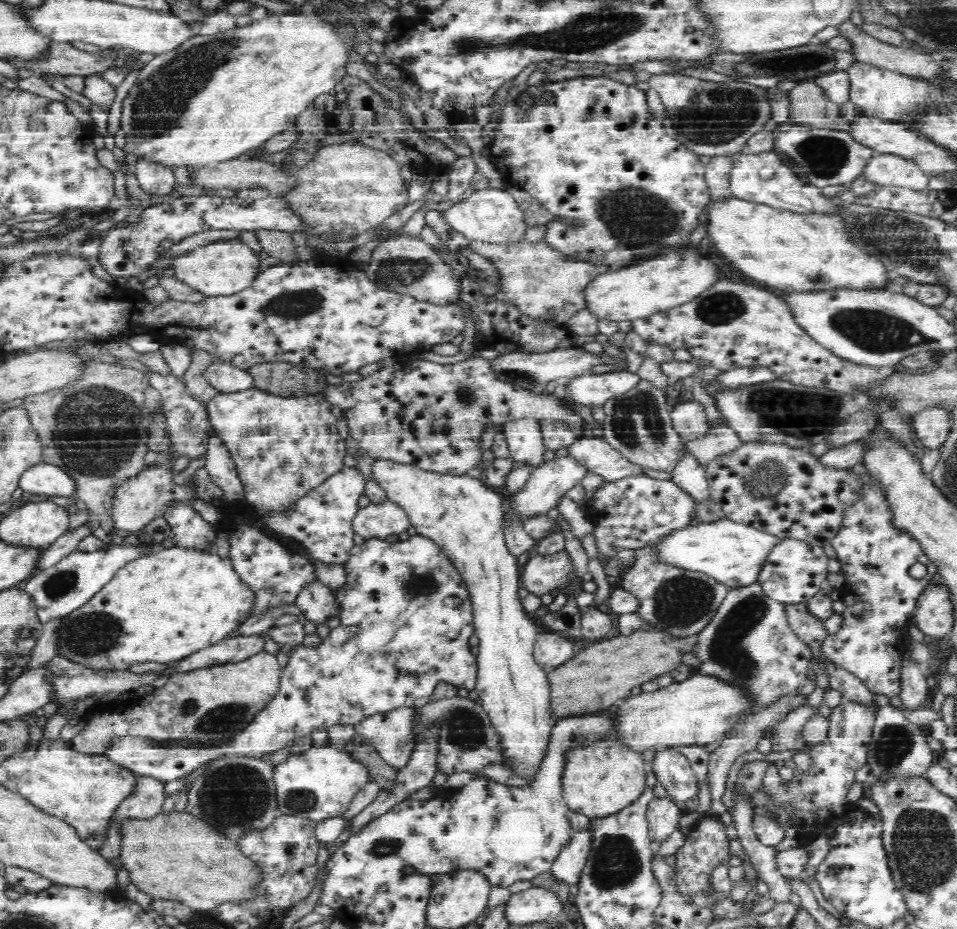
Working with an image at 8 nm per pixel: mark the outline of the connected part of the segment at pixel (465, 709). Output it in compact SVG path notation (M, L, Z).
M459 695L438 698L412 709L410 718L411 744L421 744L430 736L436 744L435 762L437 770L446 775L453 773L476 773L488 762L503 765L502 751L498 746L498 735L491 728L490 720L478 701Z

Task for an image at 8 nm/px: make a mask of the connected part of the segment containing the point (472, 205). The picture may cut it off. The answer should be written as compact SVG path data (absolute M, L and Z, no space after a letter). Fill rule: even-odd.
M506 188L478 190L468 199L460 201L442 214L454 231L462 233L469 240L494 243L514 242L524 239L529 230L526 214Z

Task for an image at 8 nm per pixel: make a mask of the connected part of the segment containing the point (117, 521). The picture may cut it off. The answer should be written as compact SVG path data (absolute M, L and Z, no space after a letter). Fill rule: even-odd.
M154 464L151 467L144 468L135 477L124 480L113 496L111 507L111 516L116 528L118 530L126 530L126 532L133 532L140 535L140 530L146 528L154 518L162 516L165 512L166 504L168 504L170 500L194 500L194 498L199 498L198 495L195 494L195 488L193 486L178 486L172 481L172 477L173 474L170 468Z

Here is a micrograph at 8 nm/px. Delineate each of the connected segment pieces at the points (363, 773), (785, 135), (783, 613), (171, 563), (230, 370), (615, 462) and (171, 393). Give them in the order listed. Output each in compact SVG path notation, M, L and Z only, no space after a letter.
M322 745L321 747L313 746L310 750L303 752L298 756L289 756L286 762L275 766L277 799L281 814L298 815L314 821L321 821L325 818L342 817L342 814L350 808L352 800L356 794L371 781L370 768L362 763L361 759L354 758L350 750L346 748L337 748L335 745Z
M788 122L779 125L772 134L775 138L775 152L797 171L805 183L818 190L853 182L865 174L870 160L876 154L870 147L850 138L849 132L830 127L812 128Z
M760 582L744 583L742 586L730 586L726 592L726 596L722 599L720 606L715 610L714 616L710 619L708 625L699 633L700 640L698 640L698 650L695 654L701 661L701 665L696 668L696 672L699 674L718 675L722 676L722 679L735 680L740 684L749 686L750 691L757 692L758 707L764 707L771 701L777 700L780 696L785 696L793 691L798 691L804 695L810 696L815 689L815 684L807 678L809 669L812 668L811 662L814 660L812 650L808 647L806 642L800 639L798 632L794 631L794 628L790 627L788 610L786 610L787 604L774 600L769 596L766 596L765 590L762 588Z
M174 545L171 548L162 549L159 552L145 553L134 560L130 560L116 571L116 574L107 582L94 596L88 599L86 604L80 608L73 610L69 615L65 615L62 623L62 630L60 630L60 647L62 647L61 656L68 658L76 663L80 663L88 668L95 670L118 671L119 669L126 669L130 664L136 662L160 662L162 664L170 663L171 661L181 660L199 649L217 644L227 636L234 635L235 630L238 630L248 618L250 614L256 610L256 595L253 587L241 578L240 574L236 574L234 570L234 563L231 556L222 558L215 548L202 550L201 547L196 546L178 546Z
M212 363L206 371L206 378L222 393L240 392L255 386L249 371L236 369L232 365Z
M580 438L565 449L574 458L589 466L589 472L601 474L606 482L616 482L627 476L643 475L649 466L642 466L610 446L604 438Z
M154 372L148 374L148 377L152 388L160 393L160 412L166 419L166 431L168 431L168 439L171 443L169 451L171 456L188 458L190 462L202 458L207 451L208 428L210 426L206 405L188 395L183 377L175 377L174 374L161 375Z

